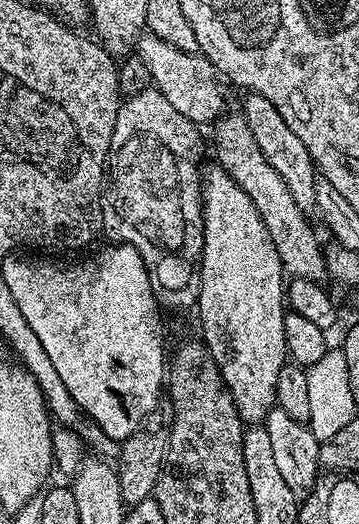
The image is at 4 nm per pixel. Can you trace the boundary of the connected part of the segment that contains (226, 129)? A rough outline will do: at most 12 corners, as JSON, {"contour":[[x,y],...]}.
{"contour":[[247,117],[215,122],[215,160],[250,195],[285,274],[320,281],[326,257],[266,163]]}

